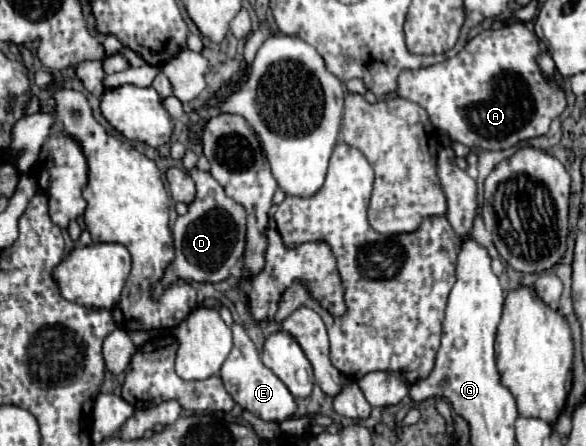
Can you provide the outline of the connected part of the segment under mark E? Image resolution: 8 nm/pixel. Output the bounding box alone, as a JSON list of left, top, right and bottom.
[220,324,298,422]

